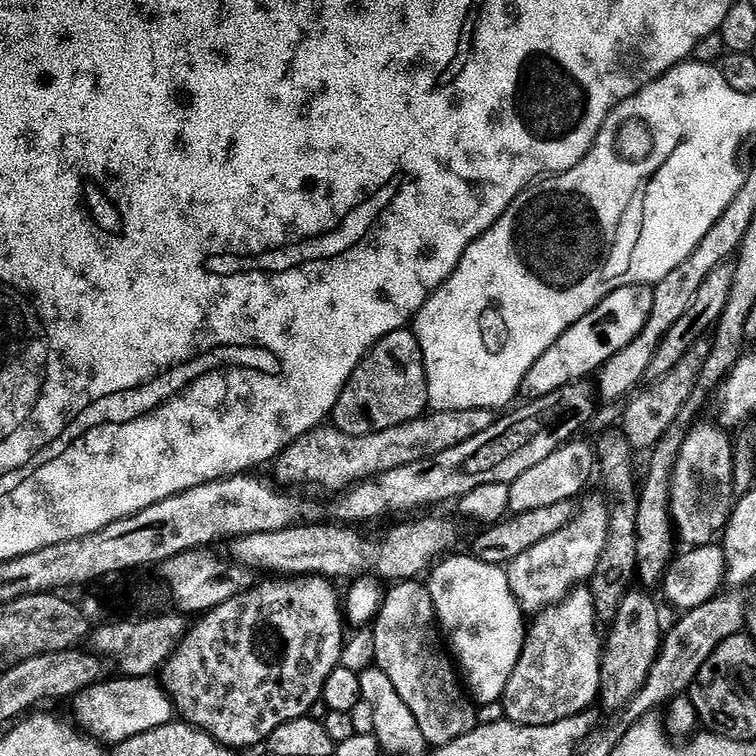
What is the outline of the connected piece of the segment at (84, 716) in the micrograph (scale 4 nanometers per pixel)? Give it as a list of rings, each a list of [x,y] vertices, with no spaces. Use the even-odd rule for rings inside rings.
[[[152,678],[101,679],[91,688],[75,695],[71,701],[76,711],[75,723],[89,737],[95,738],[104,746],[115,746],[134,738],[134,734],[146,734],[158,726],[173,723],[174,705],[171,696]]]

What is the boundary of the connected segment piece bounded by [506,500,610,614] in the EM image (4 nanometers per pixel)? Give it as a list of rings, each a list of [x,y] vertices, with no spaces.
[[[600,500],[586,501],[584,509],[581,512],[579,509],[565,528],[550,534],[550,538],[542,538],[540,542],[530,546],[530,550],[518,554],[518,558],[514,558],[512,563],[507,565],[506,571],[510,582],[510,590],[520,604],[521,612],[525,614],[543,612],[545,608],[563,600],[581,582],[588,582],[584,580],[590,579],[595,573],[595,576],[597,575],[600,559],[607,544],[609,511],[610,508],[607,503],[604,505]]]

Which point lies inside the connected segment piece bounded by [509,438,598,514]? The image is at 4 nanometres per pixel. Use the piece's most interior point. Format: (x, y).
(560, 477)

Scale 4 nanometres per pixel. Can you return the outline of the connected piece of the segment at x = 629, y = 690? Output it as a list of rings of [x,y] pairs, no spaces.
[[[634,589],[627,591],[621,600],[612,627],[614,632],[609,640],[607,637],[600,665],[600,702],[610,712],[627,707],[639,693],[658,657],[664,637],[657,604],[646,593]]]

